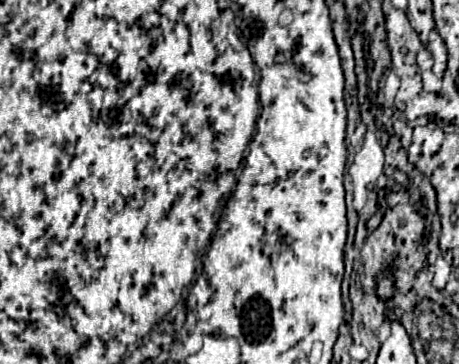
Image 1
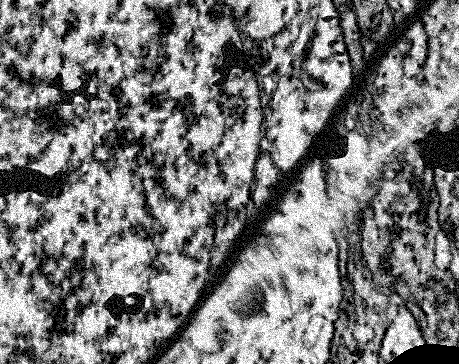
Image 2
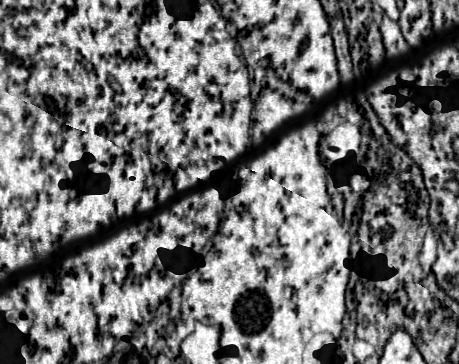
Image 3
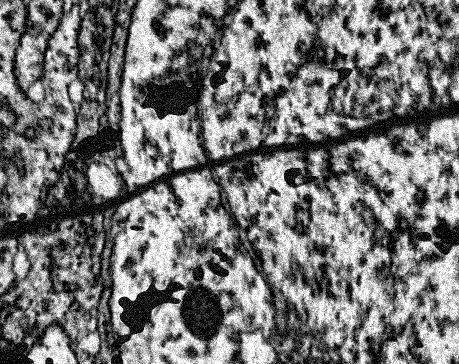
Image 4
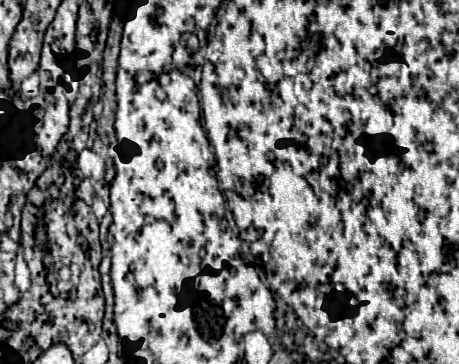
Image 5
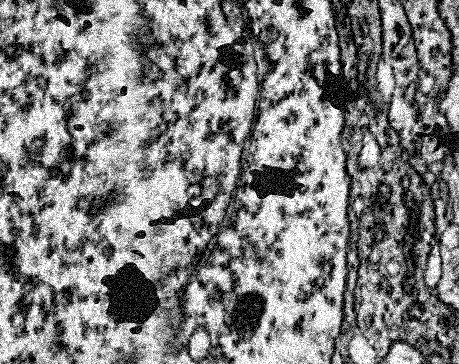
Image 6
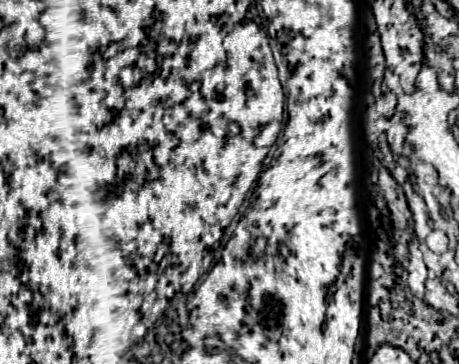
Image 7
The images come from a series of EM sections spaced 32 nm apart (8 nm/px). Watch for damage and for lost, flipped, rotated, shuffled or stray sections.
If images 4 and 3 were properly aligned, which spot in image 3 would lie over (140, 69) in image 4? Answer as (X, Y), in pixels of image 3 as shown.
(321, 83)

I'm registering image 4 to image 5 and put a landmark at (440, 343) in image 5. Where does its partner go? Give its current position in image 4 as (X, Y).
(425, 336)

